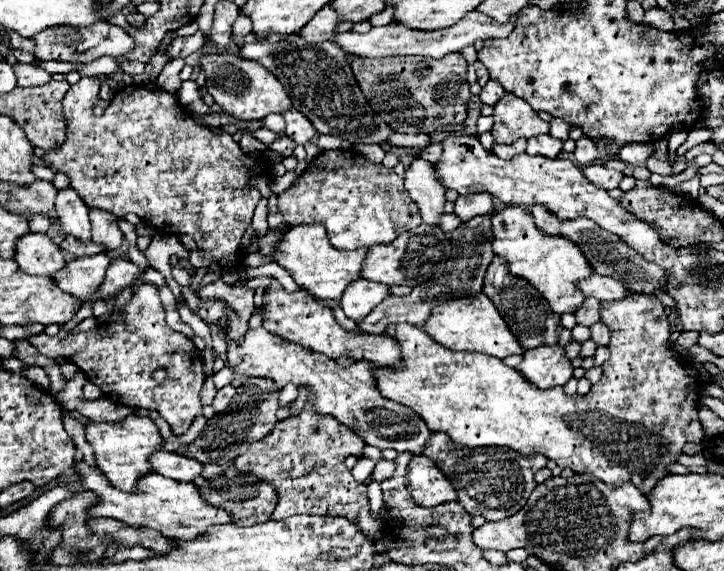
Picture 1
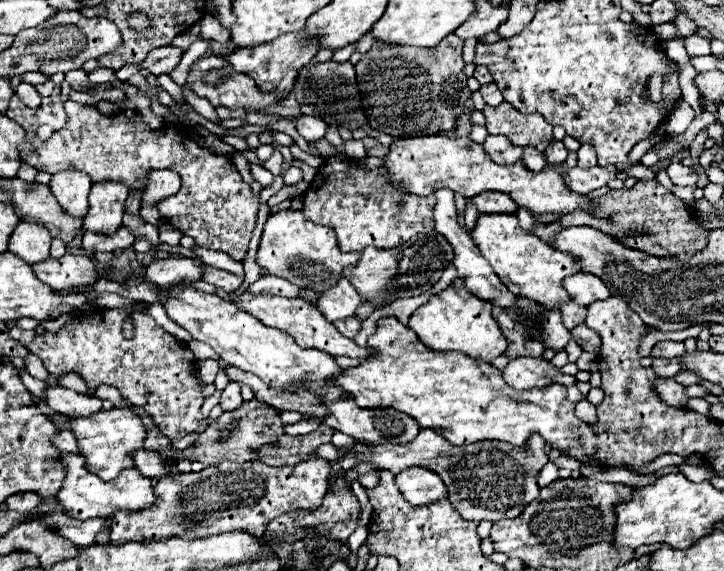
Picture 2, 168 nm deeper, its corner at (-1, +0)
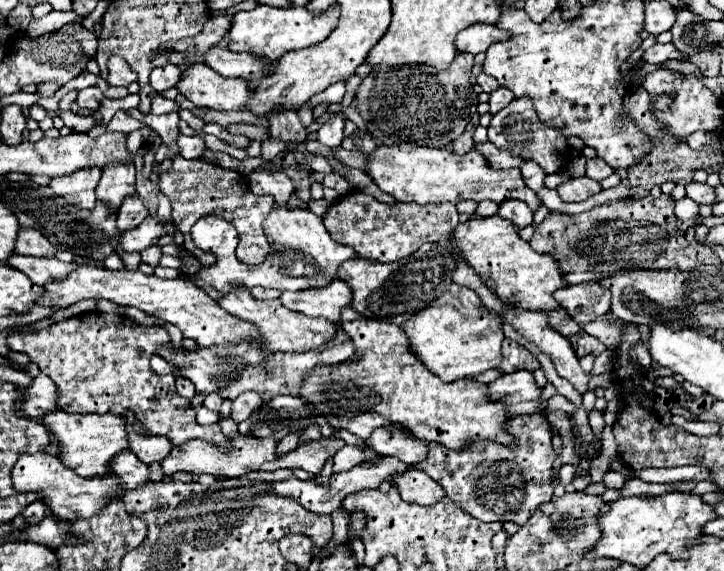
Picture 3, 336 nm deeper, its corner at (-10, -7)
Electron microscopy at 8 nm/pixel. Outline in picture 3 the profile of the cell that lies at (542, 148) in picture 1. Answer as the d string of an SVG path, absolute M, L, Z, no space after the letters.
M526 159L522 165L520 165L520 171L522 171L522 177L524 177L524 183L528 183L528 187L532 187L532 191L540 191L544 187L544 169L532 161L532 159Z

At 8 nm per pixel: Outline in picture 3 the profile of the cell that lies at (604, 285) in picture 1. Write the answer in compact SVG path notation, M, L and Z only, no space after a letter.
M598 281L562 287L554 293L554 299L580 325L594 321L610 311L610 291Z

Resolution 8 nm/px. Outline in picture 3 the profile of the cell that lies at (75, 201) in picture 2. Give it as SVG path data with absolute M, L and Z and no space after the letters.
M90 167L84 171L74 171L72 175L64 175L60 179L52 179L50 187L58 197L64 197L70 205L80 209L94 209L94 189L100 181L100 175L102 171L98 167Z

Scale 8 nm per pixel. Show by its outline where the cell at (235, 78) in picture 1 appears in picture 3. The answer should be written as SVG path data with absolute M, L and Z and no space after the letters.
M206 63L188 65L184 79L180 79L176 87L196 107L208 107L216 111L246 111L246 103L254 95L246 79L222 77Z

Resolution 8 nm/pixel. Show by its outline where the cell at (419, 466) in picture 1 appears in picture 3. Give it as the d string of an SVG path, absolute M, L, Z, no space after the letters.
M414 467L396 479L396 487L404 501L416 505L434 505L446 497L444 489L434 479Z

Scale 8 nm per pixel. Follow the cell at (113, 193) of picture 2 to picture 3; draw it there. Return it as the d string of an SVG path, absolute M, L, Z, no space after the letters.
M116 163L116 167L106 167L96 187L96 199L102 201L108 207L108 211L116 213L122 201L136 193L134 179L136 169L132 163Z

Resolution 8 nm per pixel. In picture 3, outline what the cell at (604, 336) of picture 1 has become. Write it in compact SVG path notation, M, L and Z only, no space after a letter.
M578 333L578 335L568 337L568 339L570 339L570 343L572 343L572 347L574 347L574 351L576 351L578 357L588 355L588 353L596 357L596 355L600 355L600 353L606 351L604 343L600 343L596 337L592 337L588 333Z

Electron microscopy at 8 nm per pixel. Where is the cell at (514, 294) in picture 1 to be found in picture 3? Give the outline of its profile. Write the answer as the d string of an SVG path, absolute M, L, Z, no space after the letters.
M504 339L502 341L502 355L504 355L504 361L500 363L500 371L504 373L512 373L512 371L518 371L518 369L538 369L540 363L538 359L522 345L518 345L516 341L512 339Z

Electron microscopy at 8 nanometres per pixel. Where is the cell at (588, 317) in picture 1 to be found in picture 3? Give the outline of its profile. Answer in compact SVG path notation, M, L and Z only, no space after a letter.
M562 307L548 311L548 319L552 319L552 325L554 325L562 335L566 335L566 337L576 335L576 333L582 333L582 327L580 327L572 317L568 317Z

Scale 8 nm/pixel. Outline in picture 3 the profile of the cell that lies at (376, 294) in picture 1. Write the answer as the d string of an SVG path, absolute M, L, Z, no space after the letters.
M334 279L328 287L308 289L308 291L284 291L280 295L284 307L300 311L308 317L324 317L332 323L340 323L344 307L352 305L352 289L342 279Z

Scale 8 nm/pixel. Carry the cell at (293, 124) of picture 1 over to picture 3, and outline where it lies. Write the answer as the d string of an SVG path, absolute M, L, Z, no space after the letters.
M338 115L332 117L330 121L326 121L324 125L320 125L320 129L316 131L318 133L318 141L326 147L340 147L344 135L342 135L342 129L344 129L344 119L340 119Z

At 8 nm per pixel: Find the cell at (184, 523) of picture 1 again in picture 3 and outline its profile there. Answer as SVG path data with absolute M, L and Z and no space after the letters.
M48 453L22 455L14 465L12 481L14 481L16 491L40 491L42 501L52 509L52 513L72 523L78 519L90 519L102 513L110 501L120 499L124 493L118 475L108 475L104 479L84 479L76 475L76 471L68 469L60 461L60 457L54 457Z

